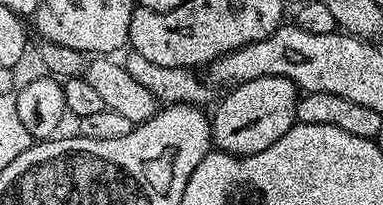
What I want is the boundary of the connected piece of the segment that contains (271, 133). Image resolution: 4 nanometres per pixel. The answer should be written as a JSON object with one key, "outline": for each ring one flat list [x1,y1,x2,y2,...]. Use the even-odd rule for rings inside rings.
{"outline":[[262,76,234,85,228,92,231,93,223,101,220,99,214,105,215,116,213,112,210,117,211,138,218,151,248,156,269,150,269,146,273,146,273,142,277,142,277,138,281,138,281,134,285,134,296,123,295,111,301,92,289,78]]}

